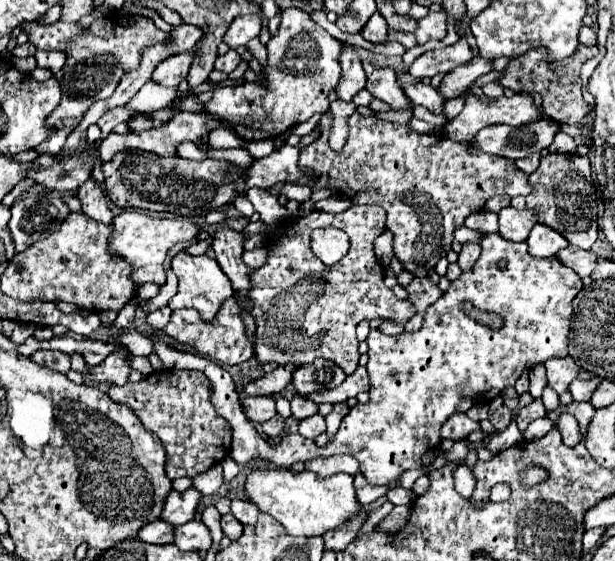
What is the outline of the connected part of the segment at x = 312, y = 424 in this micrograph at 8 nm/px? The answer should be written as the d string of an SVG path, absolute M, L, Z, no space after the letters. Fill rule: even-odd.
M320 413L306 417L304 421L298 421L298 433L306 439L316 439L324 431L326 431L326 423L324 423L324 417Z

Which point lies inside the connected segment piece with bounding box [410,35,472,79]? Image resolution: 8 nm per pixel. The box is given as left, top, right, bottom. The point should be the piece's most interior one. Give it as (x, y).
(438, 61)

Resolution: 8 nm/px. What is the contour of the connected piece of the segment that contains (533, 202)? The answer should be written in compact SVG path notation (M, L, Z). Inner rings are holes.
M548 153L528 179L532 193L526 195L526 207L538 211L538 221L562 233L570 245L592 249L598 239L598 197L592 181L590 159L572 153Z

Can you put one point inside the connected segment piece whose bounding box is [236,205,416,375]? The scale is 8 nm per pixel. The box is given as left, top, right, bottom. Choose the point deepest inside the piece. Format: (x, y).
(304, 309)

